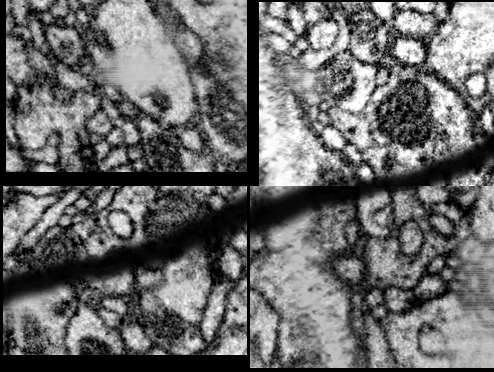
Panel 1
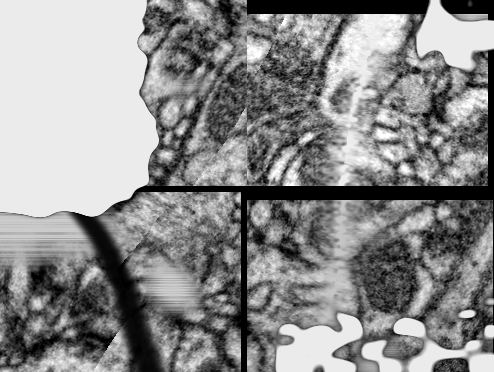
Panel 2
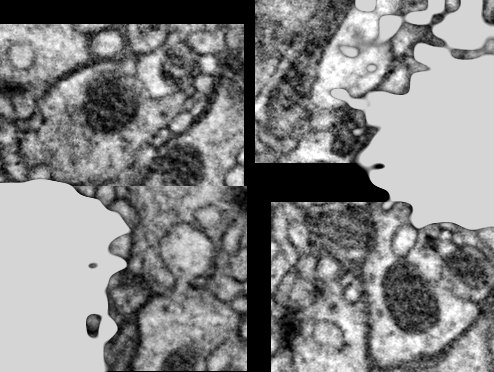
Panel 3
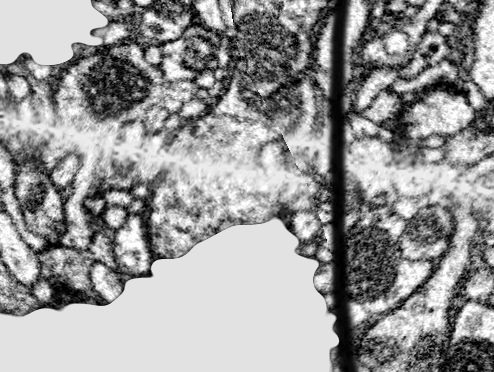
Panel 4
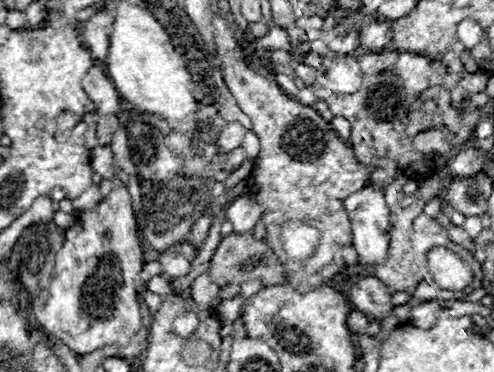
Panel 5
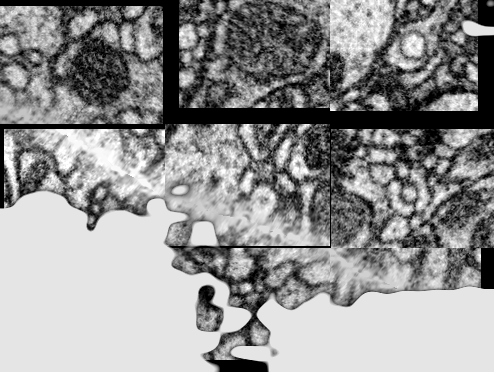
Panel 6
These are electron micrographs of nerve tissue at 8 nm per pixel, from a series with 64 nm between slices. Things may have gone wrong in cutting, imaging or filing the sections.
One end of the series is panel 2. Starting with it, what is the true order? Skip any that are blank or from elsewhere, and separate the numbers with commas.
2, 6, 4, 1, 3, 5

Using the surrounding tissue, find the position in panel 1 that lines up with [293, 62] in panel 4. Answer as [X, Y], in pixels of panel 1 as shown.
[209, 78]

